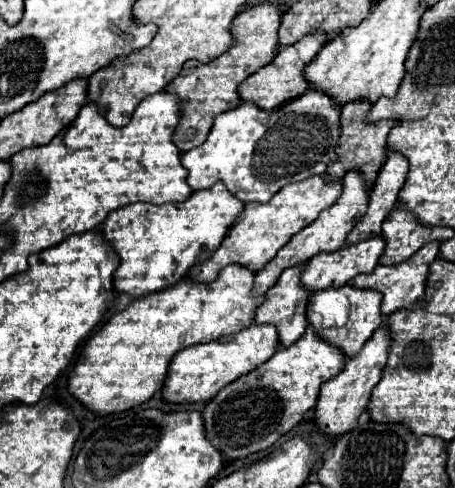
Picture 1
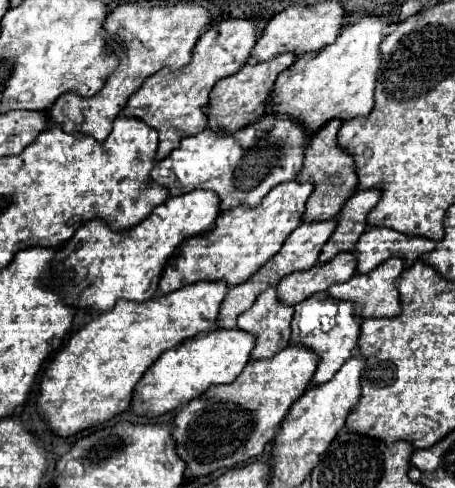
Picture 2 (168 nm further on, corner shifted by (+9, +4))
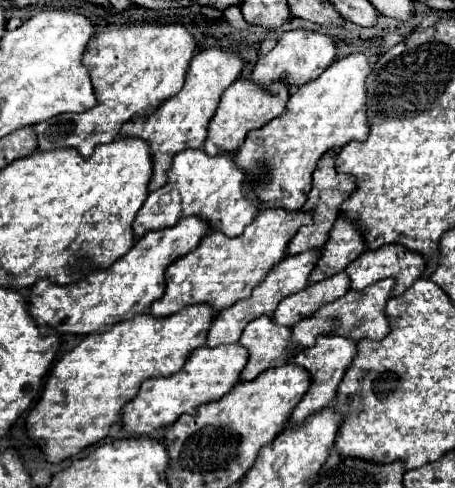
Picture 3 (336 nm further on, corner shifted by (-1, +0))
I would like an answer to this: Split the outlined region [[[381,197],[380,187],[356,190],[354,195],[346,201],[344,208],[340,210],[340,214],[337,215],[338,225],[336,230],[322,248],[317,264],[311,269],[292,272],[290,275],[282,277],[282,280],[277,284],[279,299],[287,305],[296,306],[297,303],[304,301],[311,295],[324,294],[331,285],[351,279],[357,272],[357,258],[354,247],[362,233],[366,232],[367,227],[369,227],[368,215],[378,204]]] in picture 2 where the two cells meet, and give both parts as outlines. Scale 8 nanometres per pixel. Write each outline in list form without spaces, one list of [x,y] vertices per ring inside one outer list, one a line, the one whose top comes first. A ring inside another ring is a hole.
[[[380,187],[356,190],[337,215],[336,230],[322,248],[317,264],[326,263],[338,253],[354,250],[362,233],[366,232],[368,215],[378,204],[382,192]]]
[[[354,250],[338,253],[326,263],[282,277],[277,284],[278,297],[287,305],[296,306],[311,295],[324,294],[331,285],[348,281],[356,272]]]

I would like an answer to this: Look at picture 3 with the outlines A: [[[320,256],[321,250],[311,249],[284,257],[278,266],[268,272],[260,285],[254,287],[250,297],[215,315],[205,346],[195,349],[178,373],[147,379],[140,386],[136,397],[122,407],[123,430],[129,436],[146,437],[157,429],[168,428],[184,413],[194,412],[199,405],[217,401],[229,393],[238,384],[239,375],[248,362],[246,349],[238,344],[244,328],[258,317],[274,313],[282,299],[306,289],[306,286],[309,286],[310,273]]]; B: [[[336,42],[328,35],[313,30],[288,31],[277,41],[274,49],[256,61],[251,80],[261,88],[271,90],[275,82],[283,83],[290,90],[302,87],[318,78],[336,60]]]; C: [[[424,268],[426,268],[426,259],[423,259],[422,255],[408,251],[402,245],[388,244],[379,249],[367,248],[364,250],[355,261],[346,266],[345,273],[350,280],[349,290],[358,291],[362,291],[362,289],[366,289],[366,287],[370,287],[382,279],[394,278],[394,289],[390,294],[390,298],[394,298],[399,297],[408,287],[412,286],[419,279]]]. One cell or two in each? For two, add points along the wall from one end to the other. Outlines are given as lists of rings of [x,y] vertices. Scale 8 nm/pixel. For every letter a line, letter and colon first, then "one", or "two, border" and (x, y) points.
A: two, border (237, 343), (219, 344), (213, 347), (204, 346)
B: one
C: one

